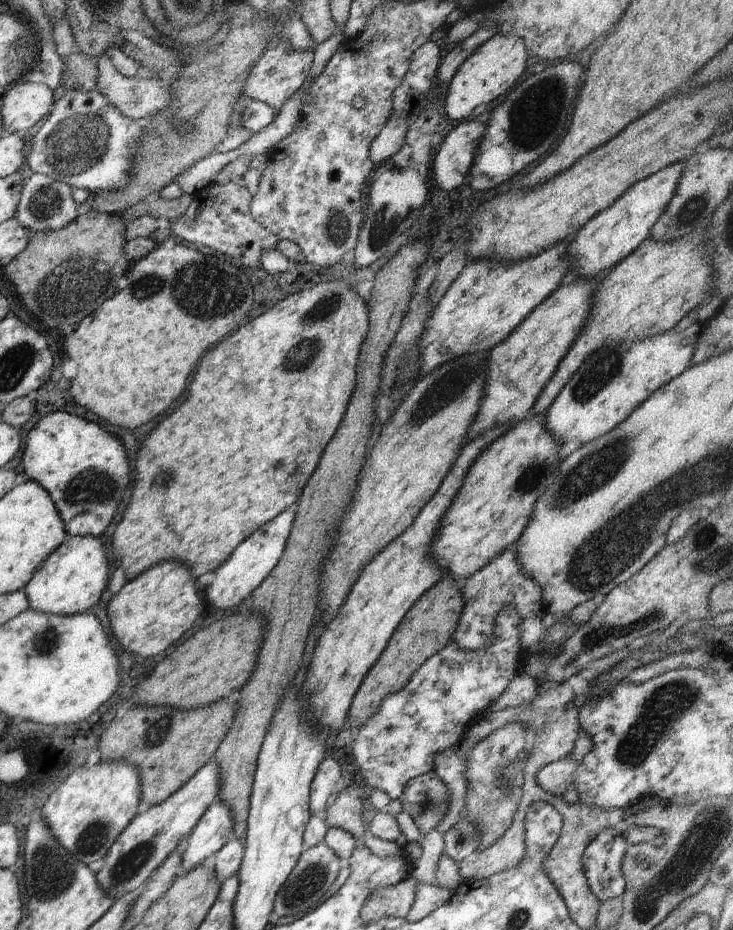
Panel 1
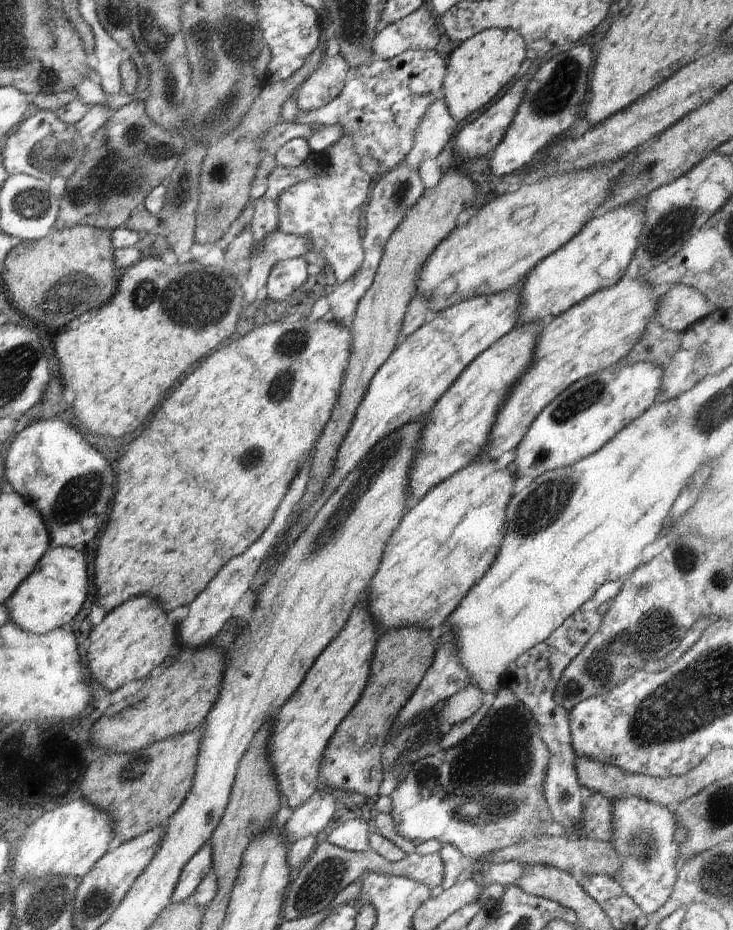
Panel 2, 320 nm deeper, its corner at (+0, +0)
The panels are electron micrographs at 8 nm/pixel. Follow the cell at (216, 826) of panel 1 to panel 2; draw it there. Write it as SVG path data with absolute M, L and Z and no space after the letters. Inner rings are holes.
M211 844L204 845L181 870L178 882L175 884L171 904L187 902L202 879L213 868Z

